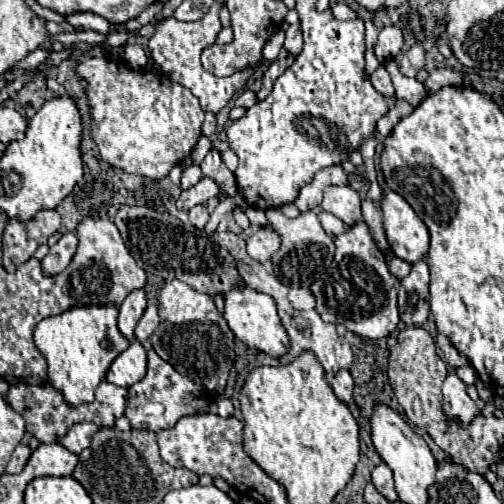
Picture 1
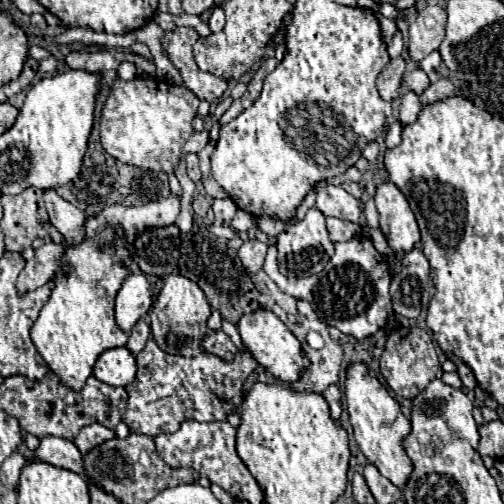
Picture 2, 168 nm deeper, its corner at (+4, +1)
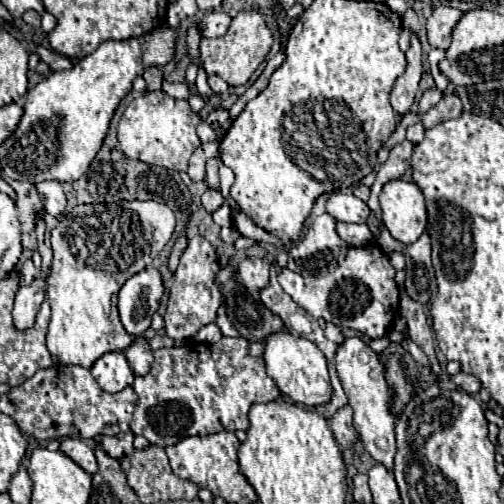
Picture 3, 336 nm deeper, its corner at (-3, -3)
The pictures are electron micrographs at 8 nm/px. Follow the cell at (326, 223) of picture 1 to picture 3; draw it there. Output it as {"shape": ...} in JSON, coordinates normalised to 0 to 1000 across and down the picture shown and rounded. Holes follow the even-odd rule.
{"shape":[[[669,440],[669,460],[700,492],[708,492],[708,488],[732,488],[740,480],[740,464],[736,464],[736,456],[732,456],[728,444]]]}

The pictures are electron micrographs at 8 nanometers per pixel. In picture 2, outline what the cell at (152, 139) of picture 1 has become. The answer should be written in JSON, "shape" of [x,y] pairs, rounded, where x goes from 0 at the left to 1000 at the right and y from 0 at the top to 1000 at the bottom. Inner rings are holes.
{"shape":[[[270,151],[266,159],[242,159],[230,155],[230,163],[218,175],[218,187],[210,194],[210,206],[202,214],[202,234],[198,234],[198,282],[202,294],[230,317],[254,329],[270,329],[282,337],[321,337],[321,341],[341,341],[345,329],[353,325],[357,298],[365,282],[385,266],[381,238],[393,218],[393,194],[365,171],[349,171],[345,179],[333,163],[313,159],[313,155],[286,155]]]}

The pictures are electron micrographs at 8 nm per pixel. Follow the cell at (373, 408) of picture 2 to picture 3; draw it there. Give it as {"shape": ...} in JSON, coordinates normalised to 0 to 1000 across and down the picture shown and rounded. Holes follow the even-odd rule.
{"shape":[[[692,667],[665,694],[665,730],[677,750],[681,774],[692,790],[692,806],[700,810],[700,845],[724,885],[724,893],[756,917],[768,933],[776,933],[776,913],[784,905],[784,825],[772,817],[776,778],[764,758],[764,734],[752,718],[752,702],[744,702],[716,671]]]}

